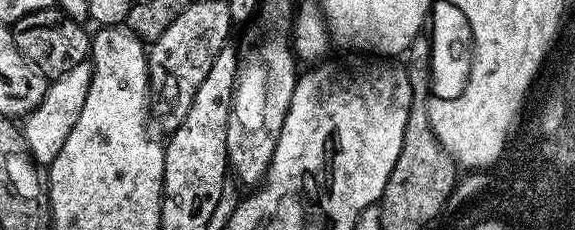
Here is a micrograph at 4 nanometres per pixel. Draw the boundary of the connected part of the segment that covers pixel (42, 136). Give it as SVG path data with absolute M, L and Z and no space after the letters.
M84 60L76 67L72 67L72 71L53 78L46 86L44 99L32 112L27 113L21 122L20 136L31 158L39 166L50 166L52 159L60 155L60 147L64 147L64 139L68 139L68 131L72 131L72 127L76 124L76 115L80 115L84 107L84 99L88 95L93 74L89 60Z

